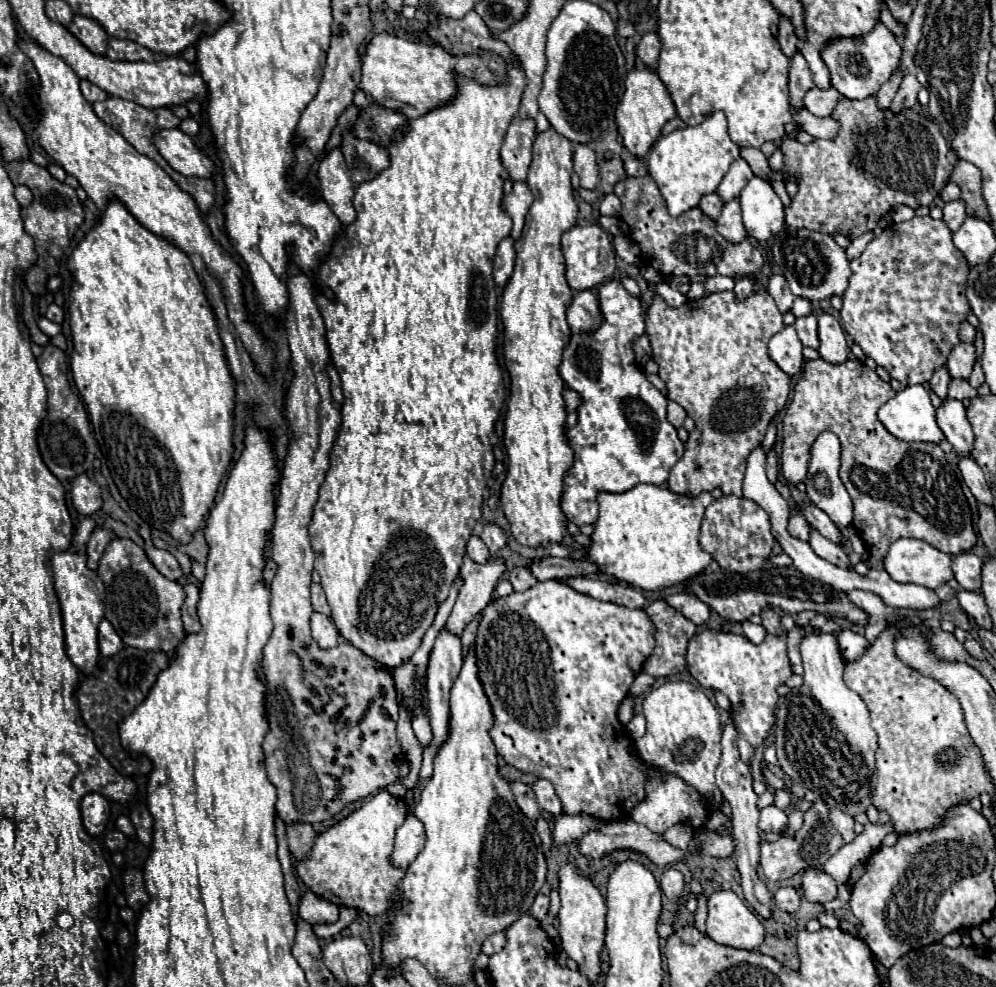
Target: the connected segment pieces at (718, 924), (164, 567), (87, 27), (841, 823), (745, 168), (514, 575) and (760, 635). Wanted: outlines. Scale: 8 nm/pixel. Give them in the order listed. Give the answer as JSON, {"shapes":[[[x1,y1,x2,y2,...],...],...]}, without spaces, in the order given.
{"shapes":[[[722,890,708,898,708,936,722,946,758,950,764,942,764,926,734,892]],[[154,546,144,548,144,552,148,554,148,558,150,558,150,562,156,566,156,570,162,572,168,580,180,580,180,578,182,578,180,564,178,564,178,560,176,560,170,552,160,550,160,548,154,548]],[[76,14,68,24,68,30,94,54,104,54,106,50,106,30,92,18]],[[828,806,828,812,830,812,830,822,832,822,832,826,842,834,842,838,846,840,846,842,852,842,854,840,854,818,852,816,848,816,848,814,844,814,840,808,836,808,836,806]],[[738,158,738,160,732,162,728,174,722,178,722,182,720,182,720,186,718,186,716,192,720,194,720,198,722,198,724,202,728,202,728,200,736,198,736,196,742,192,742,188,744,188,752,178,754,178,754,172,750,170,748,162,742,160,742,158]],[[516,566,510,572,510,582,512,582,512,586,514,586,516,592,522,592,522,590,528,590,530,586,534,586,538,580,532,576,532,572,528,570,528,566]],[[744,620,744,622,742,622,742,630,744,630,744,636,746,636,748,640,752,640,754,644,762,642,762,640,764,640,764,636,766,636,766,630,764,630,762,626,756,626,756,624,748,622,748,620]]]}

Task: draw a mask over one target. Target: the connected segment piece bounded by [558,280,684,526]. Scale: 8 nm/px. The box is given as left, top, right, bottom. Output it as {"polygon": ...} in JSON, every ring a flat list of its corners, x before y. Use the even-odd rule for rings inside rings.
{"polygon":[[606,280,598,288,598,304,602,314,600,328,592,332,578,332,570,336,570,342,564,348,562,364,558,368,564,384,580,394,578,406,578,424,566,430,566,440,574,450,574,464,564,474,564,492,562,492,562,512,564,516,580,524,594,524,598,518,598,492,626,492,636,484,654,484,662,486,668,480,672,466,682,458,684,444,680,442,676,428,666,420,666,396,662,396,654,384,646,378,642,368,636,362,632,344,646,334,646,322,642,318,640,298,624,290,620,280]]}

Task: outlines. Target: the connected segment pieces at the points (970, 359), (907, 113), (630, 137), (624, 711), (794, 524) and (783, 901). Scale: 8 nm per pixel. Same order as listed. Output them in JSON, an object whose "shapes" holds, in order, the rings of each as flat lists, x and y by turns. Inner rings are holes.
{"shapes":[[[960,342,958,346,952,348,948,356,948,372,952,378,968,378,972,374,972,366,976,362,976,348,974,344,964,344]],[[868,96,864,100,840,98,830,116,840,124,838,134,834,138,812,140,810,144,800,144,798,140,782,140,780,144,784,152,784,170,772,170,770,178,784,184,788,182,790,174,800,178,796,182,796,196,792,196,790,206,784,208,788,230,808,228,826,234,842,234,854,240,864,232,874,230,880,218,890,214,892,208,900,204,910,208,930,206,934,200,934,186,938,196,950,180,950,172,956,158,952,156,952,150,942,138,938,126,930,118,920,116,914,110,904,110,900,116,896,116,892,114,892,110,882,110,878,106,876,96]],[[644,68,644,70,632,70,624,82,624,96,620,98,620,104,616,108,616,124,618,134,622,138,622,146,636,158,646,158,652,144,658,140,662,126,676,116,674,102,670,100,662,80,656,72]],[[628,696,628,698,624,698,624,702,620,704,618,718,620,718,620,722,622,722,622,724,628,724,632,716,634,716,634,698,632,698,632,696]],[[792,514,790,516,788,530,790,530,790,534,794,538,798,538,802,542,808,542,808,538,810,538,810,524,806,522,806,518,802,514]],[[792,886,780,888,776,892,776,906,780,910,786,910,786,912,796,912,800,906,800,896,798,896,796,888,792,888]]]}

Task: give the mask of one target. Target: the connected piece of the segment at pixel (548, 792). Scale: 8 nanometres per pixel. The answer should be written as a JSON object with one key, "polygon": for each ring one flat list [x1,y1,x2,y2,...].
{"polygon":[[536,780,536,784,532,786,538,798,540,808,544,808,546,812,550,812,552,816,560,816,562,814,562,804,554,792,554,786,548,780]]}

